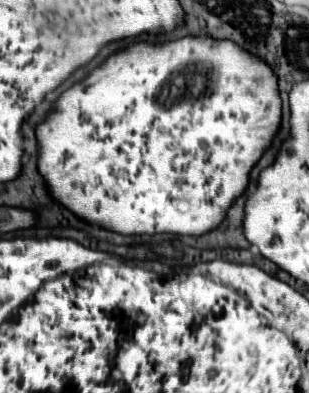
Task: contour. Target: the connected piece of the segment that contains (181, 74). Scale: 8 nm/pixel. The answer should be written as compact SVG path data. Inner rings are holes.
M183 37L163 43L149 43L149 41L137 41L125 47L119 53L109 55L99 67L89 71L89 75L71 85L67 91L63 91L57 101L53 103L53 109L47 111L41 125L35 127L35 139L37 139L37 171L41 173L45 187L49 193L53 193L53 199L57 203L65 205L73 215L87 221L89 225L119 233L119 235L157 235L157 233L169 233L169 235L205 235L219 227L223 219L227 217L227 211L231 203L241 197L249 185L249 173L261 159L261 155L271 147L275 135L281 127L281 97L277 93L277 75L261 57L253 57L253 53L245 53L241 45L233 45L231 41L213 41L213 37Z

